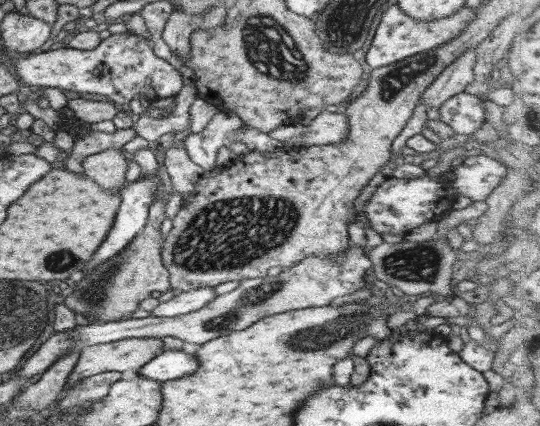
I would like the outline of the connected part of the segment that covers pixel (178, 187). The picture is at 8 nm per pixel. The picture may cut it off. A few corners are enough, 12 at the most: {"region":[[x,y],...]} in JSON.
{"region":[[185,147],[168,148],[163,164],[179,194],[205,174]]}

